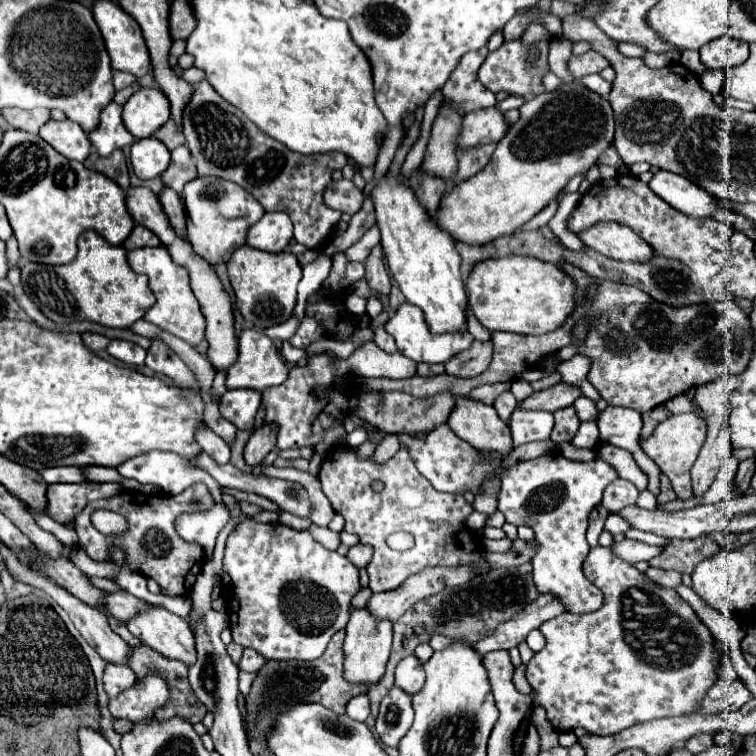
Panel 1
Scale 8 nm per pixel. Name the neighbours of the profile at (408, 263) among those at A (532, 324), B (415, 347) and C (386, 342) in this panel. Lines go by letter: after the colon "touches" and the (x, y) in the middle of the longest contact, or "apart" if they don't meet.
A: touches (465, 289)
B: touches (426, 323)
C: apart

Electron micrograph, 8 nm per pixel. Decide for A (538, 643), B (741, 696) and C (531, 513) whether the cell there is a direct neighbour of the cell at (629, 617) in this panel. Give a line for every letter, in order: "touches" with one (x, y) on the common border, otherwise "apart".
A: touches (544, 638)
B: touches (705, 694)
C: touches (592, 584)

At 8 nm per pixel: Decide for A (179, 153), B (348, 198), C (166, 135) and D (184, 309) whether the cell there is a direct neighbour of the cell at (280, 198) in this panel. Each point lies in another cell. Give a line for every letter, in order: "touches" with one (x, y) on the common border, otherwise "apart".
A: touches (192, 158)
B: touches (325, 204)
C: touches (183, 135)
D: apart

